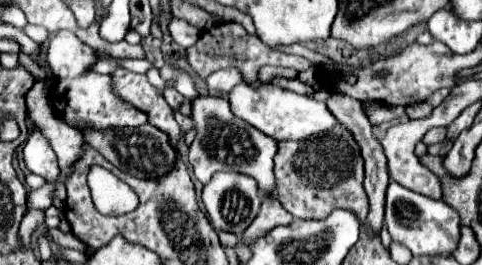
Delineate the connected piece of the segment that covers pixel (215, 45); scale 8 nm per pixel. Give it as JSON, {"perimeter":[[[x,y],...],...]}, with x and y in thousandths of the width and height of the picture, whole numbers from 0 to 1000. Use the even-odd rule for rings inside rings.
{"perimeter":[[[450,87],[438,109],[421,117],[421,132],[409,147],[405,170],[396,170],[388,185],[388,238],[396,245],[396,260],[413,283],[413,298],[429,298],[438,275],[459,268],[459,260],[492,260],[504,291],[504,306],[512,321],[525,321],[537,298],[537,260],[546,245],[583,245],[583,253],[608,253],[616,268],[633,268],[641,253],[654,253],[654,238],[645,238],[633,215],[620,208],[591,208],[579,192],[558,185],[537,140],[517,132],[496,87]]]}

